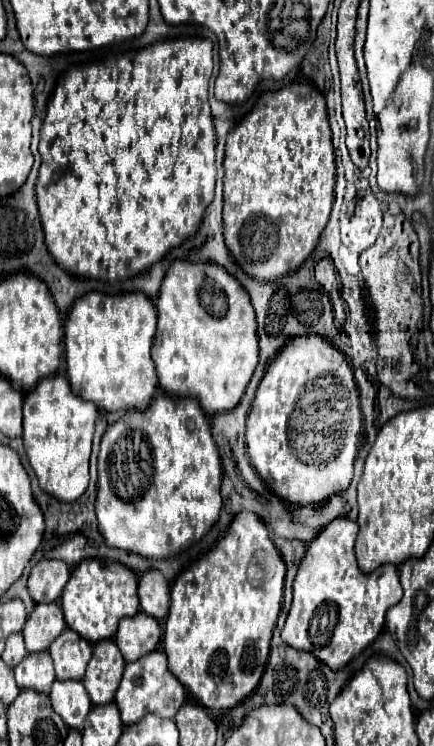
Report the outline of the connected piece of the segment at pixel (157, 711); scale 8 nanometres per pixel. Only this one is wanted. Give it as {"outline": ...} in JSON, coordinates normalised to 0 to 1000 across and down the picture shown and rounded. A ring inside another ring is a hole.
{"outline":[[[350,873],[332,878],[323,886],[290,889],[286,908],[263,937],[263,942],[276,950],[276,961],[286,972],[309,972],[341,956],[401,964],[424,940],[429,940],[429,924],[419,921],[415,913],[401,913],[401,905],[392,905],[387,886],[373,873]]]}

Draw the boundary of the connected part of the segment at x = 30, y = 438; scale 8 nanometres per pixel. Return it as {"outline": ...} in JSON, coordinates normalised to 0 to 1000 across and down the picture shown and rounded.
{"outline":[[[120,503],[88,513],[55,535],[55,599],[83,631],[92,653],[134,672],[175,672],[203,653],[203,615],[221,575],[226,548],[212,538],[171,529],[147,503]]]}

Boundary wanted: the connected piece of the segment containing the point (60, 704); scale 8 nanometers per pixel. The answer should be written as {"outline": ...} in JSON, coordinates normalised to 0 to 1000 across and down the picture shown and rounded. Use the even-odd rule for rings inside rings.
{"outline":[[[124,913],[115,926],[124,953],[161,977],[189,977],[189,969],[212,950],[212,940],[189,913]]]}

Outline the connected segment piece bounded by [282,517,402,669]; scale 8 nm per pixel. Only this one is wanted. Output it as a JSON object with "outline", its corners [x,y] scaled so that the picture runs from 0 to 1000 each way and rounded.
{"outline":[[[774,693],[710,731],[705,744],[691,752],[677,776],[677,803],[650,843],[650,857],[659,865],[724,875],[724,881],[733,881],[733,886],[742,886],[747,891],[760,891],[760,897],[788,897],[820,878],[829,878],[876,851],[885,840],[889,819],[926,803],[926,784],[917,779],[912,757],[894,755],[857,768],[834,768],[825,763],[820,744],[816,744],[820,717],[825,717],[825,704],[816,698],[797,693]]]}

